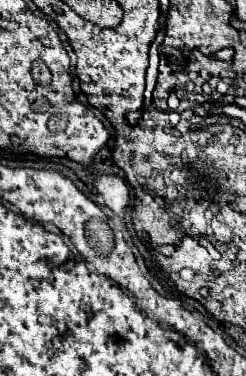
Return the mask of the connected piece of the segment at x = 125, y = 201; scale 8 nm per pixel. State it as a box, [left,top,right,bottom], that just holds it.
[94,175,131,217]

